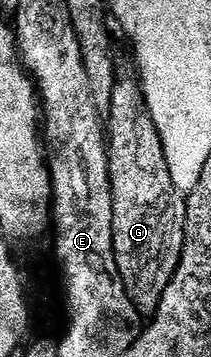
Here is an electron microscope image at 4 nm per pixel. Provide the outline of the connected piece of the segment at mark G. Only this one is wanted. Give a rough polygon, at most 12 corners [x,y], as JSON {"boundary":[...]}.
{"boundary":[[137,76],[108,114],[112,243],[153,318],[186,242],[186,197]]}

